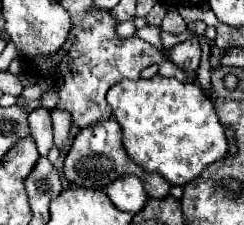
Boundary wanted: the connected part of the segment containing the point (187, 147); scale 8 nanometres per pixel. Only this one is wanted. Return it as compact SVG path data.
M154 76L150 80L122 80L108 90L108 104L116 122L122 126L122 144L136 166L146 172L158 172L170 184L184 186L196 180L206 166L228 154L228 140L224 126L218 122L212 102L194 82L180 82L176 78Z

